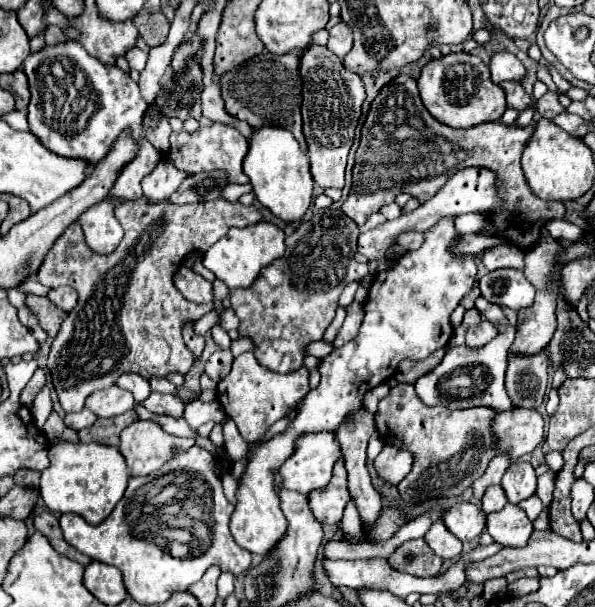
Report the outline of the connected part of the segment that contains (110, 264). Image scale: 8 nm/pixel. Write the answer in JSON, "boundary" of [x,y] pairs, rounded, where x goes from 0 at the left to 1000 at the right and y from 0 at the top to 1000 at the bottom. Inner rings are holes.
{"boundary":[[[247,325],[198,333],[207,334],[197,341],[197,364],[210,377],[210,397],[187,420],[156,417],[126,364],[92,397],[62,450],[71,470],[86,476],[119,470],[133,483],[129,506],[106,529],[79,591],[99,664],[113,680],[136,677],[153,647],[190,638],[200,618],[234,614],[250,624],[254,618],[227,595],[227,568],[237,568],[247,552],[267,552],[287,572],[287,588],[264,611],[264,621],[281,621],[284,614],[314,618],[324,585],[308,562],[308,535],[334,526],[358,502],[331,502],[308,493],[297,473],[287,470],[291,450],[314,420],[324,414],[345,417],[385,374],[415,374],[442,361],[425,338],[412,341],[375,325],[321,338],[294,338],[284,328],[254,334]]]}

